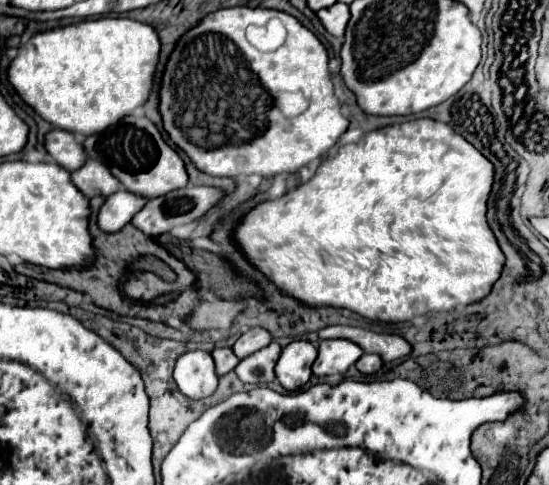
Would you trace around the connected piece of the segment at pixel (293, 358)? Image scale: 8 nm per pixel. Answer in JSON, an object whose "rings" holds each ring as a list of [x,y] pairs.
{"rings":[[[298,339],[288,343],[282,349],[282,355],[276,363],[276,379],[288,391],[304,387],[312,375],[314,359],[316,359],[316,347],[310,341]]]}

